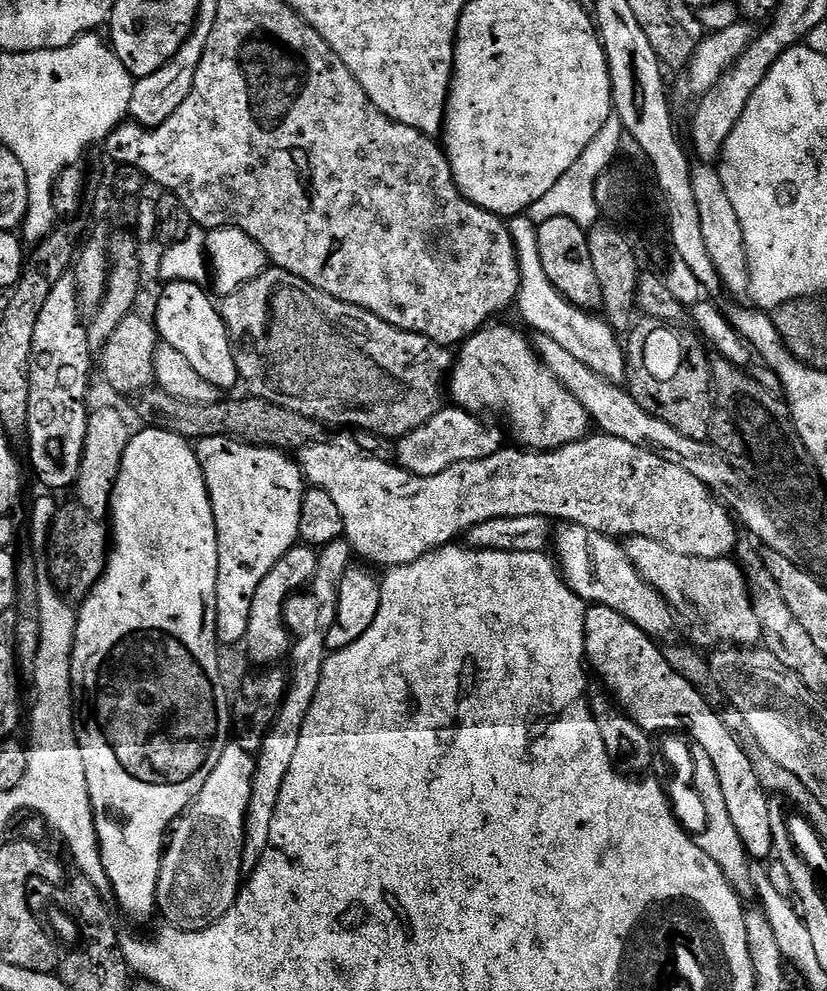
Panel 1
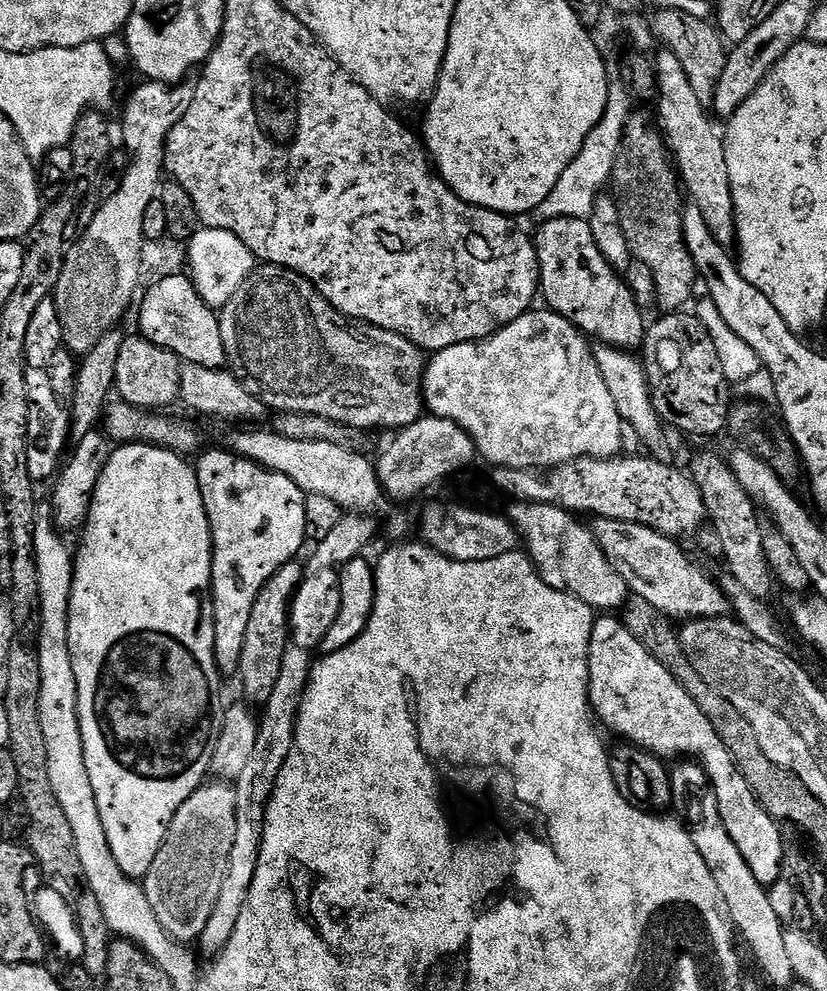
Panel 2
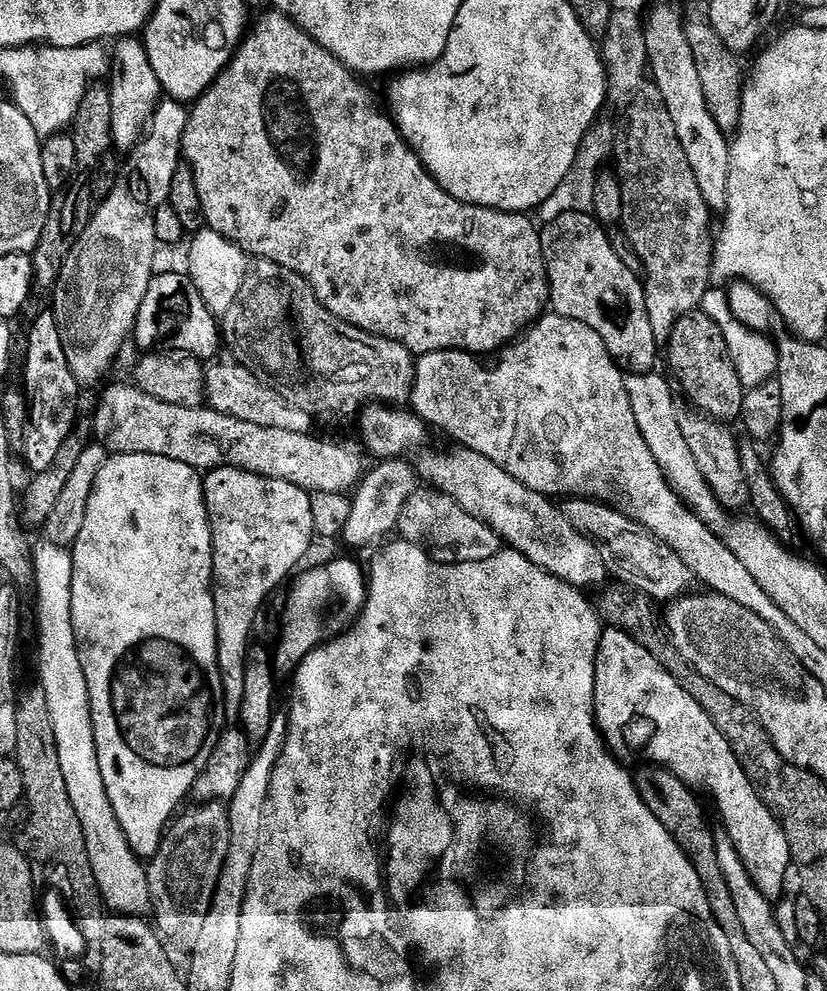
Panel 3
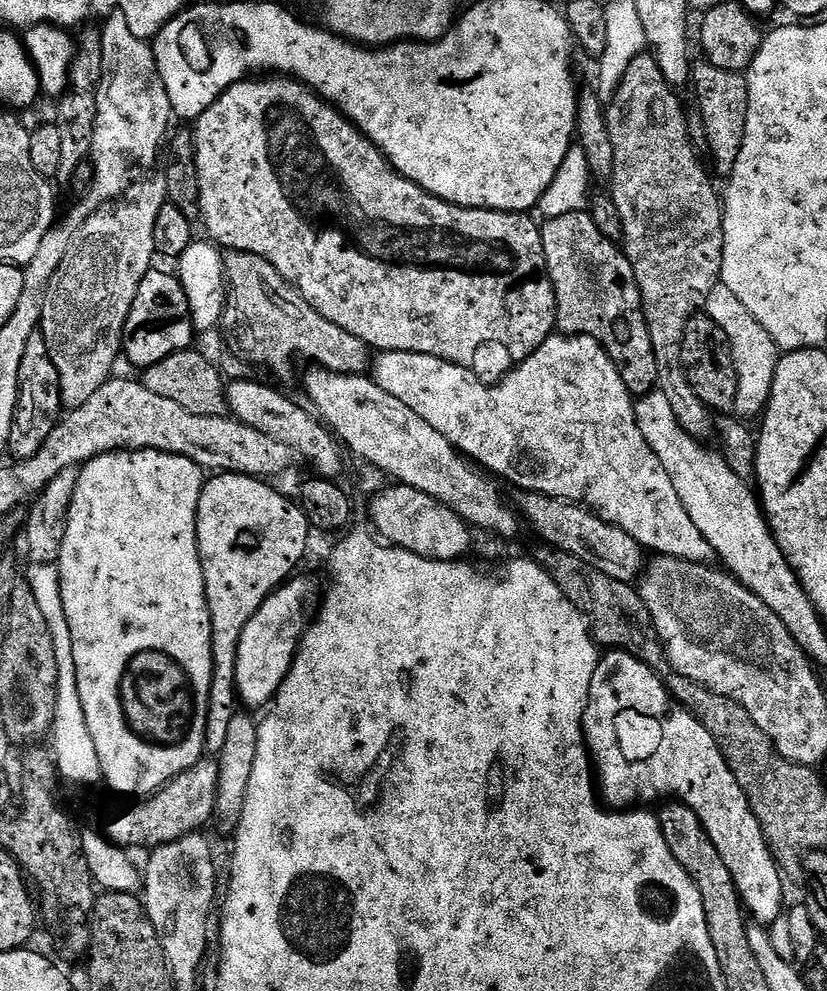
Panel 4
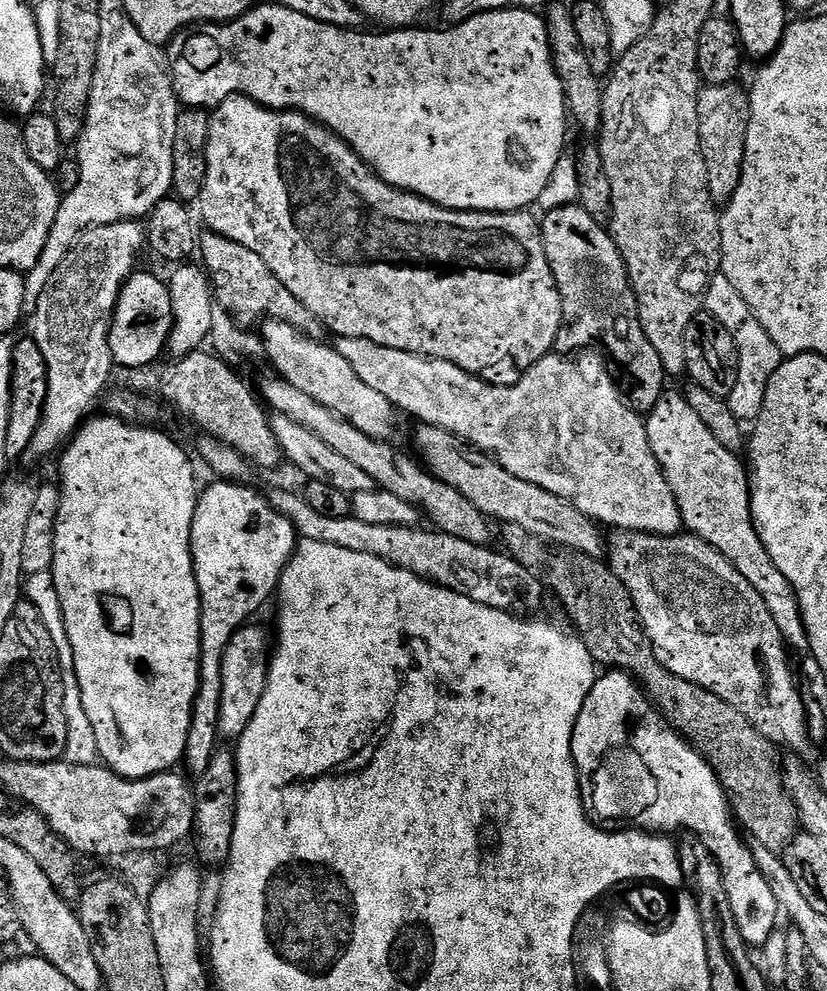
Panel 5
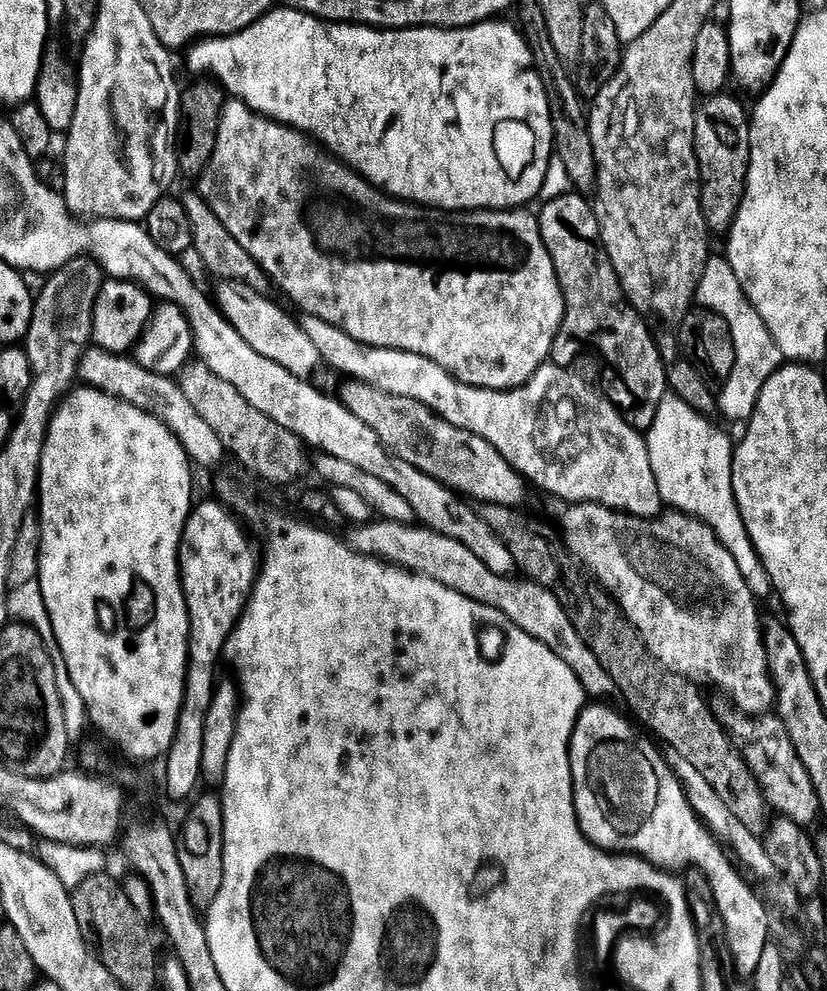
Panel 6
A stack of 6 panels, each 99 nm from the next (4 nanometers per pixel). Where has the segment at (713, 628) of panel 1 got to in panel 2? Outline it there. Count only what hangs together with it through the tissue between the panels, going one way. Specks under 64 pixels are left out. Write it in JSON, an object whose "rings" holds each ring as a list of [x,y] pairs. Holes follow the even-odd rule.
{"rings":[[[593,519],[590,524],[596,541],[602,546],[610,566],[622,574],[629,593],[641,596],[654,606],[654,610],[662,610],[674,622],[701,620],[702,618],[718,618],[730,612],[728,596],[723,587],[716,584],[679,548],[677,541],[671,536],[655,532],[644,524],[622,522],[621,520]]]}

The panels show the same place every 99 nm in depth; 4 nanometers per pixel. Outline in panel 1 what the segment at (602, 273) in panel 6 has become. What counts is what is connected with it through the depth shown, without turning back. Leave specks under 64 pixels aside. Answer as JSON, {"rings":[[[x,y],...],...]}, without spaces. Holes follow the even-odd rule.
{"rings":[[[571,216],[550,218],[550,222],[542,222],[536,230],[538,238],[538,254],[542,254],[542,270],[546,270],[546,278],[574,306],[583,308],[585,312],[595,313],[603,309],[603,296],[597,275],[591,266],[588,233],[578,226]]]}

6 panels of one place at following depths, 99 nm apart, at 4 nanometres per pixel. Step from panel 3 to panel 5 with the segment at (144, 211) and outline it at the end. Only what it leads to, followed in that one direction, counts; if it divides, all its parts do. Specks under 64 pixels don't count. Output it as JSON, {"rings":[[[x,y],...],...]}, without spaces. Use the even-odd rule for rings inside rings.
{"rings":[[[119,220],[117,224],[107,224],[83,232],[74,250],[70,250],[66,262],[58,266],[51,284],[46,286],[46,290],[38,298],[34,306],[36,317],[32,320],[30,336],[38,342],[38,350],[42,350],[48,363],[48,394],[42,422],[28,447],[29,457],[33,456],[34,459],[40,460],[43,456],[50,455],[56,447],[59,449],[85,423],[84,412],[90,411],[95,406],[96,399],[103,394],[104,387],[112,376],[112,368],[114,369],[110,350],[110,330],[116,313],[116,303],[120,291],[124,289],[124,283],[137,267],[136,255],[145,244],[145,225],[134,220]]]}

